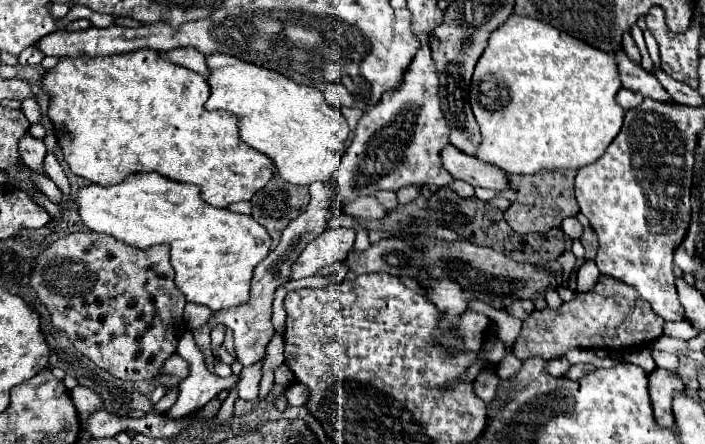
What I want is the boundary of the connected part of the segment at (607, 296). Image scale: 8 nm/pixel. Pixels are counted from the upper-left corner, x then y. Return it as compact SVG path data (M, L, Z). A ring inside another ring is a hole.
M601 274L597 284L591 290L577 292L573 300L563 302L557 310L551 310L551 308L533 310L523 320L523 328L515 340L513 352L519 360L527 360L533 356L537 356L541 360L555 360L555 358L565 356L567 350L571 350L571 348L583 348L583 350L603 348L607 352L621 354L631 346L641 346L641 344L649 344L649 342L657 340L663 334L663 326L665 326L665 320L661 320L661 316L657 316L653 312L653 308L649 308L649 304L645 304L645 300L641 300L641 296L637 296L635 288L629 288L621 280L613 280L613 276Z

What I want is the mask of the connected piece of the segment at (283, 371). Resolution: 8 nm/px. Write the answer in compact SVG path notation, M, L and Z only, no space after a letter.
M281 364L281 366L275 368L275 384L277 384L277 386L287 388L293 380L295 380L295 376L293 376L293 372L291 372L285 364Z

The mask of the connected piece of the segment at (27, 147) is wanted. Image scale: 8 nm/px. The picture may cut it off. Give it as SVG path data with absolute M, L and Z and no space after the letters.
M27 134L27 136L21 138L19 152L21 152L23 162L25 162L31 170L35 170L37 174L47 176L45 170L43 170L43 160L45 160L45 154L47 154L47 148L45 148L43 140L37 140L37 138L33 138L31 134Z

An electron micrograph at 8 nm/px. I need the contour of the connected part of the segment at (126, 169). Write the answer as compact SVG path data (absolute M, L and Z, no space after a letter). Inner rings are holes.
M137 50L99 58L59 58L59 64L43 78L43 88L51 94L49 118L59 136L59 144L71 172L93 184L119 184L137 172L159 172L169 180L201 186L203 200L227 208L233 202L251 200L273 176L273 162L239 140L237 118L229 112L205 110L209 86L203 76L165 64L153 50Z

